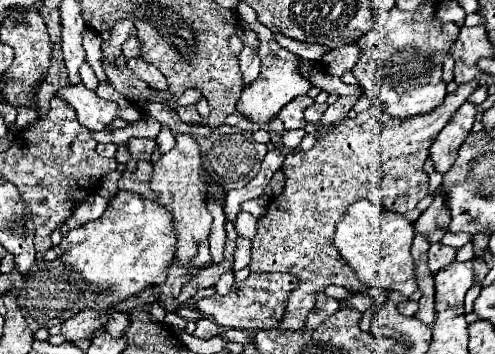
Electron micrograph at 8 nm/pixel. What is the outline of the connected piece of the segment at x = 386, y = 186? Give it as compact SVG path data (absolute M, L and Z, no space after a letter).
M476 82L460 84L456 92L446 94L444 104L436 112L412 116L412 120L396 120L372 104L356 118L344 118L336 126L324 126L312 150L284 158L284 190L280 196L270 198L266 214L258 218L250 260L252 272L288 272L300 280L298 288L290 294L284 320L278 328L300 330L306 324L308 312L314 308L316 292L330 284L344 286L354 294L368 290L336 252L332 242L336 222L344 214L344 208L364 198L398 214L414 210L428 194L424 162L432 142L476 88Z

